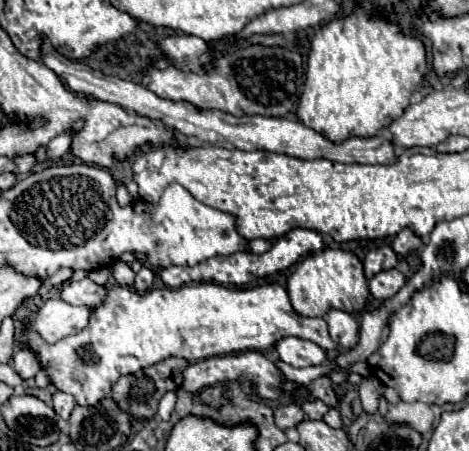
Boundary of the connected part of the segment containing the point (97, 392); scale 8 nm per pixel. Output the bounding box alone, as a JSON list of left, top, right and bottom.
[17,283,339,407]

